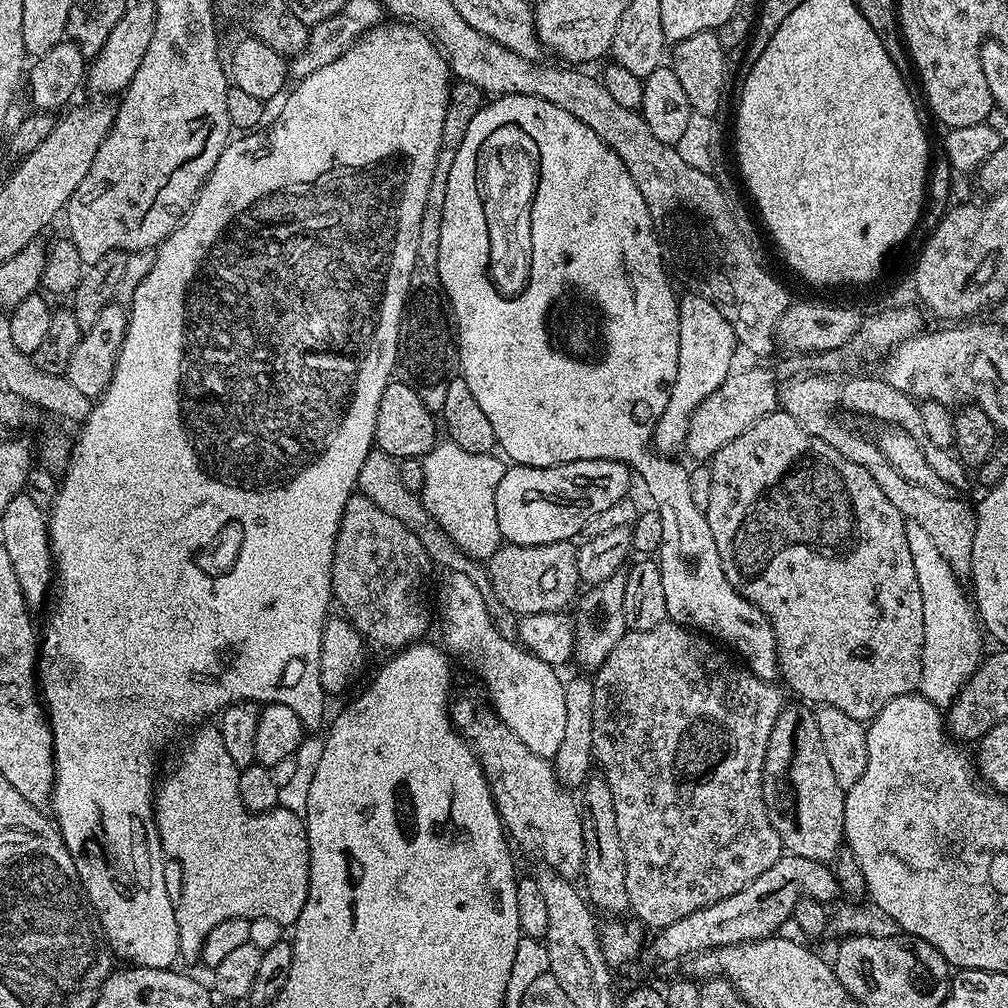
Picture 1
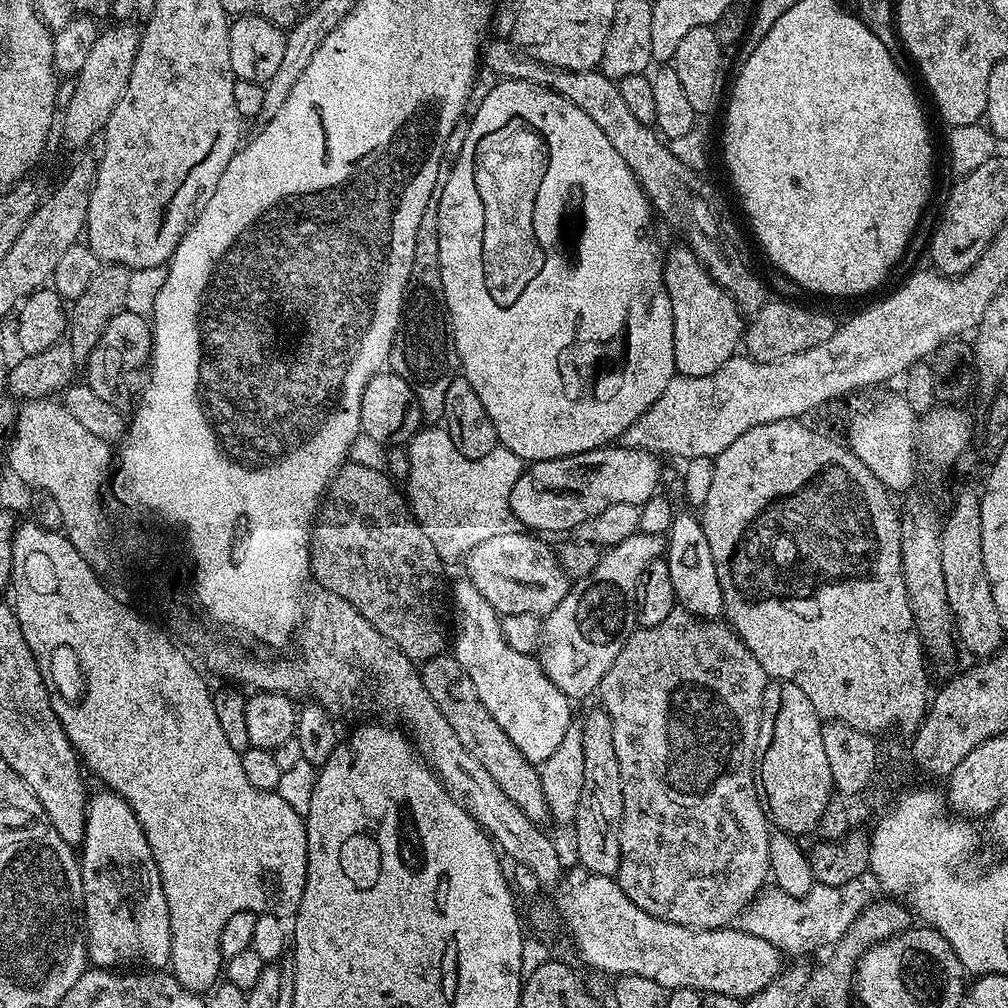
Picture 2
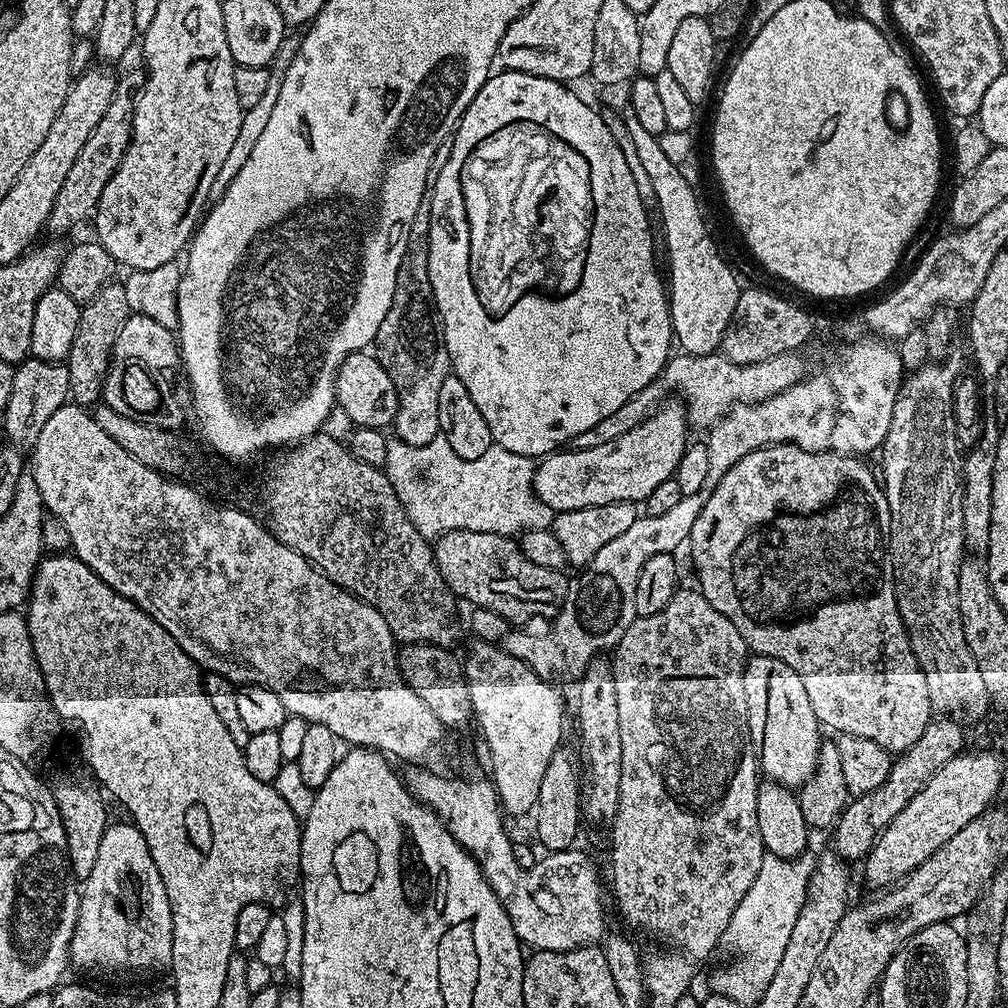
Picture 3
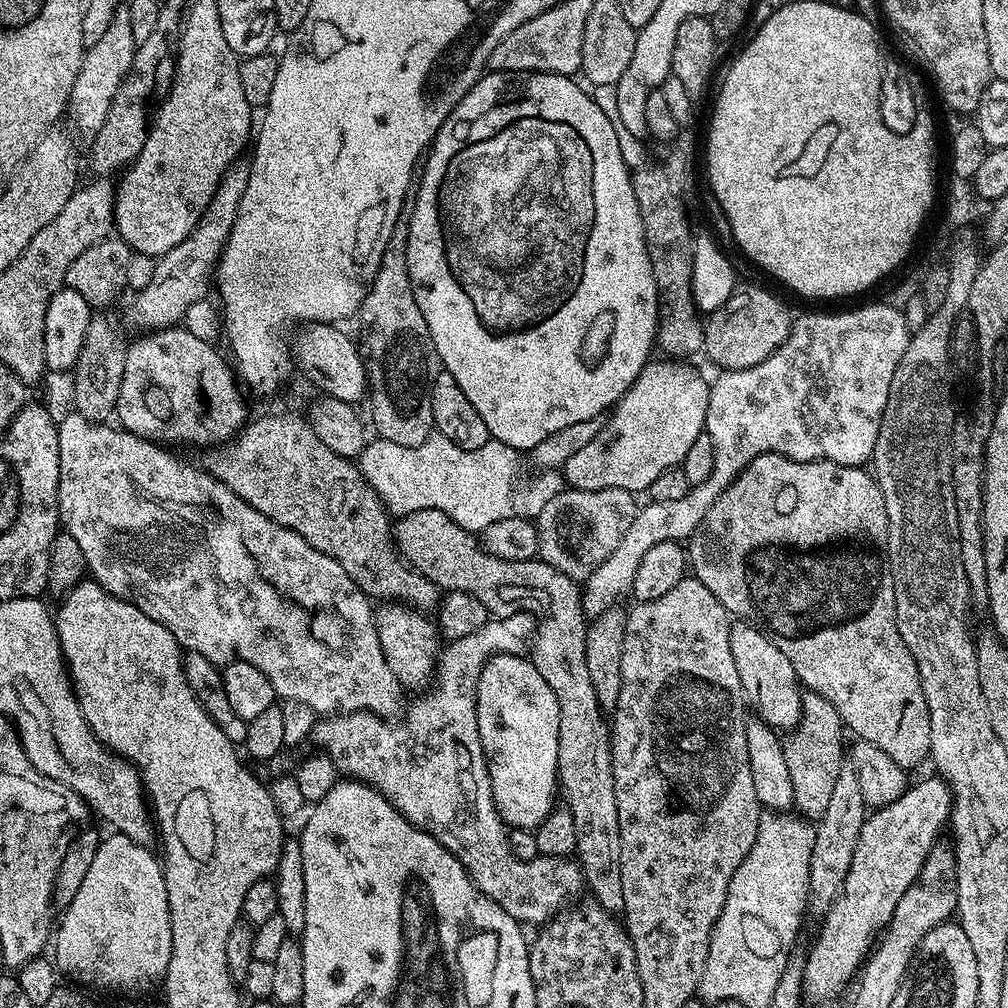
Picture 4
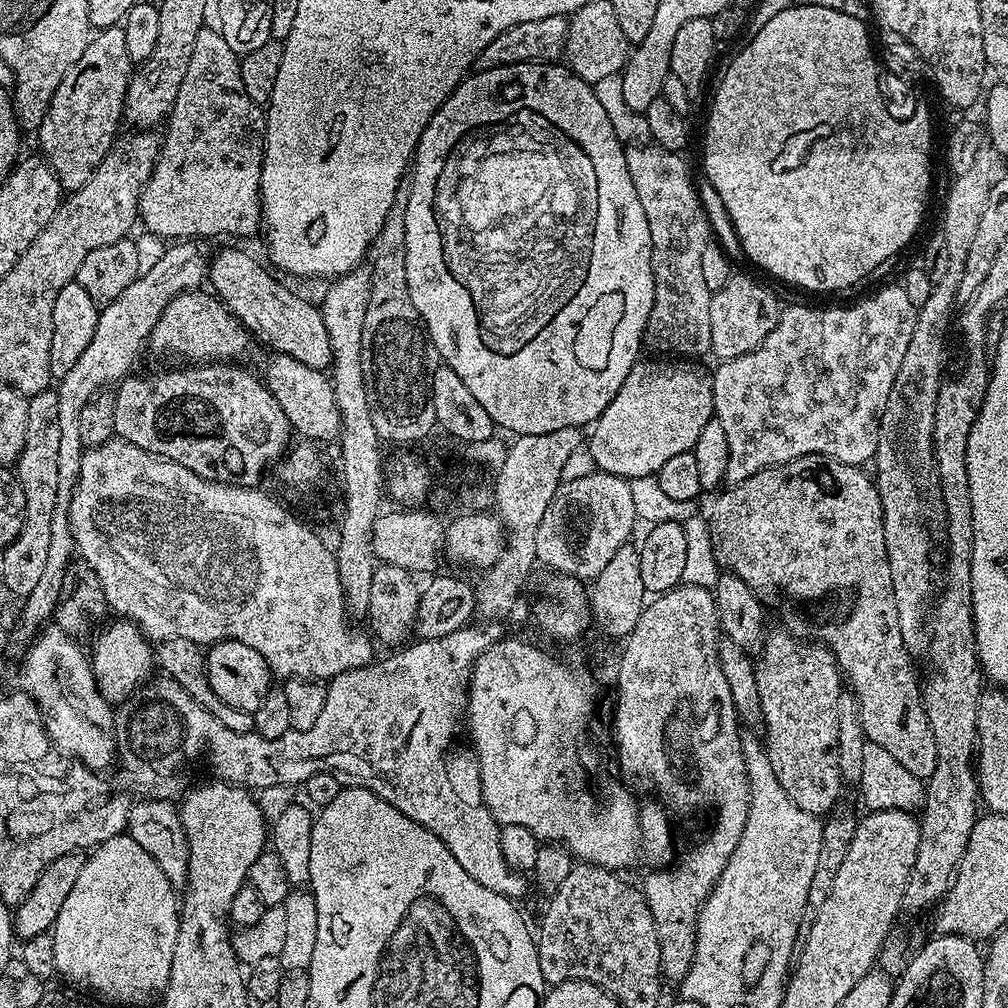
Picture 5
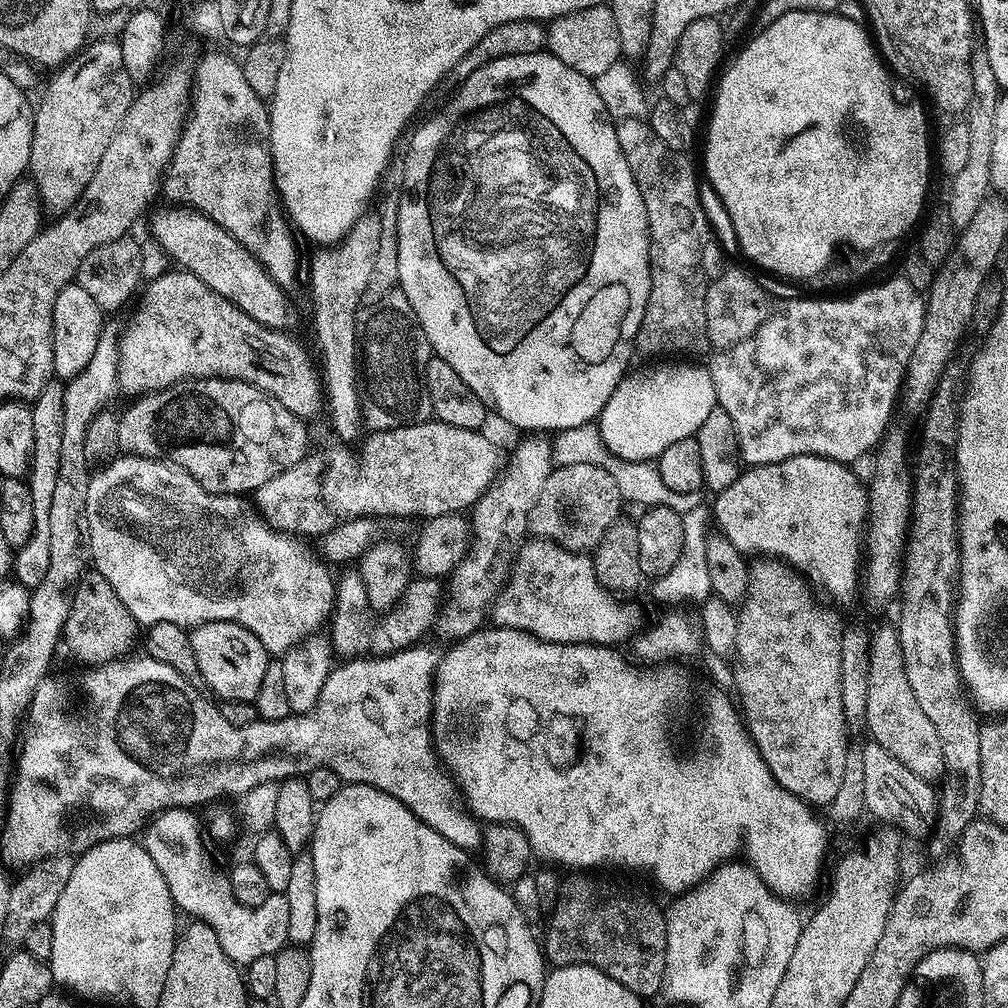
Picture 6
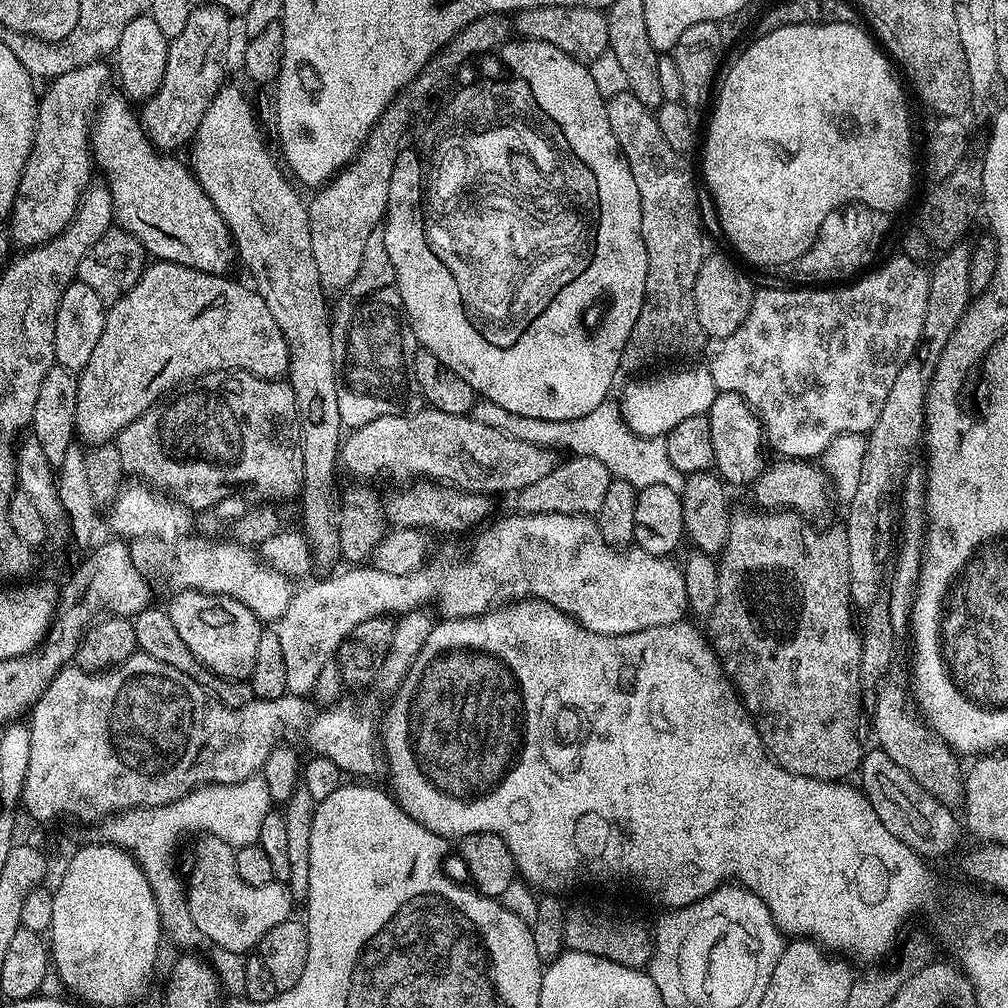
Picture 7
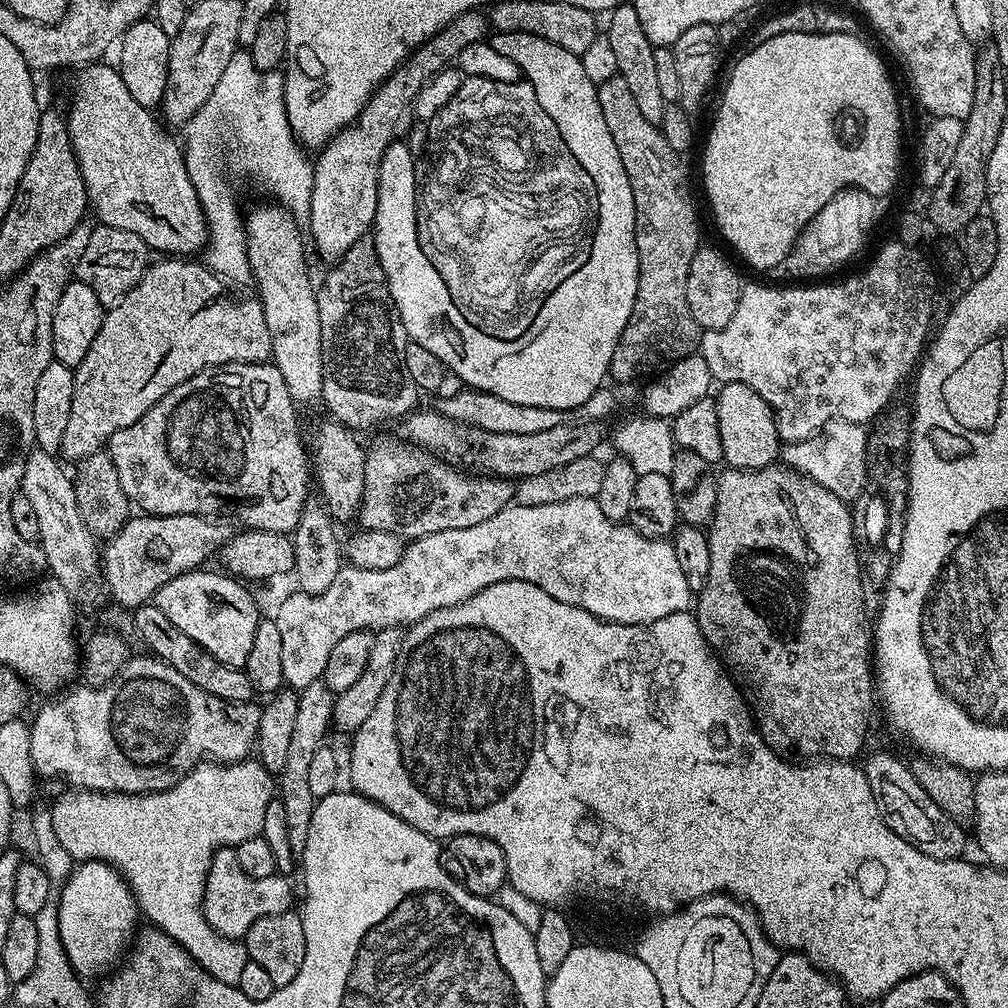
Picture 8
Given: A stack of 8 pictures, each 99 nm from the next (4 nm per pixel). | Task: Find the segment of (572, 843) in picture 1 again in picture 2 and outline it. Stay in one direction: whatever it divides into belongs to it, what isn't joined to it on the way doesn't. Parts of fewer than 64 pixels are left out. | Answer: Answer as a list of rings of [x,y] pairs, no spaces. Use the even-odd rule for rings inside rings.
[[[445,654],[436,656],[432,660],[425,660],[419,665],[418,671],[426,694],[430,694],[430,698],[434,698],[434,706],[442,710],[442,718],[450,722],[458,742],[462,742],[462,747],[473,758],[482,762],[490,778],[494,778],[494,782],[502,786],[502,794],[506,794],[506,798],[510,798],[510,802],[514,802],[514,806],[518,806],[518,810],[522,810],[526,818],[535,822],[547,821],[548,807],[546,797],[542,795],[542,782],[537,765],[530,763],[522,754],[522,750],[518,750],[518,746],[510,742],[506,730],[502,730],[502,726],[498,726],[498,722],[490,718],[490,710],[482,706],[482,698],[478,698],[478,690],[474,690],[474,682],[466,679],[455,655]]]

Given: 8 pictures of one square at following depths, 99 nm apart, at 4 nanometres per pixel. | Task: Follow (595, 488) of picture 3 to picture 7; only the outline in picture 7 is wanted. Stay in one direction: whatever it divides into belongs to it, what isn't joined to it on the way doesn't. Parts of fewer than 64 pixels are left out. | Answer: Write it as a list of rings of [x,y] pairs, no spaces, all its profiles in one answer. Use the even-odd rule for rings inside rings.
[[[707,367],[680,368],[677,372],[660,372],[645,380],[632,378],[618,398],[621,417],[625,426],[640,437],[666,437],[686,418],[703,416],[714,402],[718,391],[714,378],[710,378]]]

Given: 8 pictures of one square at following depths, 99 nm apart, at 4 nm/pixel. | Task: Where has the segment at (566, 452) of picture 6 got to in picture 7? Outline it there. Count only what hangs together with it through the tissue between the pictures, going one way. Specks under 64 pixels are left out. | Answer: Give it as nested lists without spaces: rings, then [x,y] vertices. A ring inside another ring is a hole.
[[[613,401],[600,403],[590,414],[583,415],[582,418],[568,421],[552,420],[552,426],[546,426],[548,419],[538,419],[536,426],[532,426],[532,421],[534,418],[521,416],[518,426],[512,426],[512,433],[508,436],[556,452],[566,450],[572,456],[593,457],[606,466],[613,479],[626,481],[637,490],[646,486],[664,485],[675,492],[684,491],[686,476],[670,464],[665,437],[635,436],[626,428],[619,405]]]

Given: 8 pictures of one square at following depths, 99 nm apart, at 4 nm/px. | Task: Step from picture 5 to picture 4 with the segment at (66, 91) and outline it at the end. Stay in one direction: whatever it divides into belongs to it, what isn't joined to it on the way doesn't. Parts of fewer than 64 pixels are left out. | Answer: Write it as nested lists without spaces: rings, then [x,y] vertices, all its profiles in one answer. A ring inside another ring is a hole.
[[[127,6],[117,7],[114,20],[102,34],[101,40],[86,49],[82,66],[70,90],[66,116],[72,119],[73,126],[85,138],[91,138],[98,130],[102,130],[102,122],[106,122],[106,114],[110,114],[110,102],[114,102],[114,94],[118,94],[118,86],[130,70],[137,47],[134,33],[130,30],[130,10]]]

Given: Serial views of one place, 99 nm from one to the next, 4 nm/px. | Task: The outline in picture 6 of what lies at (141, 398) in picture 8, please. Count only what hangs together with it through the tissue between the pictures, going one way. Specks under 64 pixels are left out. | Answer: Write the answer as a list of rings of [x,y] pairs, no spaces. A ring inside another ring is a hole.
[[[172,270],[176,272],[164,272],[148,289],[145,287],[139,293],[138,301],[140,305],[132,312],[132,317],[128,320],[128,325],[124,328],[124,333],[118,336],[118,351],[116,353],[116,387],[122,393],[132,396],[128,398],[139,398],[147,396],[154,392],[161,392],[164,388],[169,388],[180,383],[181,380],[191,380],[193,378],[207,378],[216,376],[219,380],[241,380],[247,384],[253,384],[258,390],[273,396],[278,402],[282,402],[282,406],[286,406],[286,410],[290,410],[296,416],[301,418],[309,418],[316,410],[316,384],[318,388],[318,374],[312,370],[307,352],[303,346],[296,340],[291,340],[287,335],[287,331],[271,328],[270,326],[258,322],[238,308],[234,306],[234,302],[230,302],[226,298],[222,298],[222,294],[218,294],[214,290],[210,290],[210,286],[206,286],[206,282],[202,282],[202,278],[198,278],[194,274],[183,270]]]

